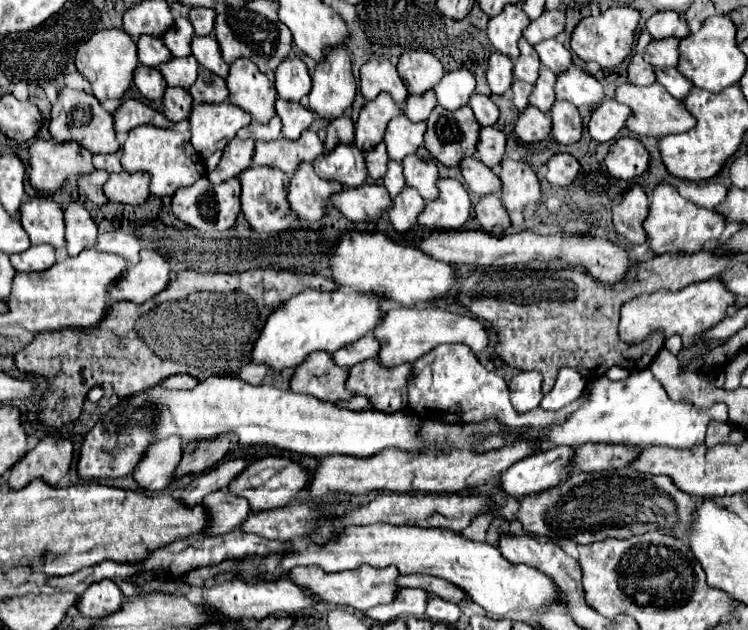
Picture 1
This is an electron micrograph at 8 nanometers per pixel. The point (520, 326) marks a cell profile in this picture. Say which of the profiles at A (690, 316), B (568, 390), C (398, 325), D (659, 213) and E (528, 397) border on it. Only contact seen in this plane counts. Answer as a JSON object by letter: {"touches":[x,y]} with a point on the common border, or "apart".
{"A":{"touches":[654,292]},"B":{"touches":[568,367]},"C":{"touches":[475,317]},"D":{"touches":[678,253]},"E":{"touches":[541,376]}}

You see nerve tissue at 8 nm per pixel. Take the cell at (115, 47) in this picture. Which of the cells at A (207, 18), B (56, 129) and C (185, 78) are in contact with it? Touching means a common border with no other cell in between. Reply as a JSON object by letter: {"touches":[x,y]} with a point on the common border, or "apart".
{"A":"apart","B":{"touches":[97,99]},"C":"apart"}

